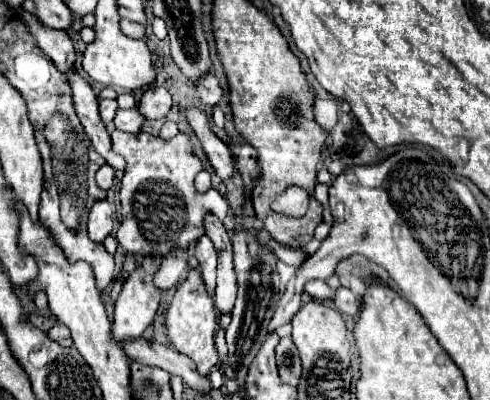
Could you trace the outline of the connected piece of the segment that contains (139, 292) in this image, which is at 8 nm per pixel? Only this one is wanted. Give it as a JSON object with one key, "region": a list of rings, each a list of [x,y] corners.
{"region":[[[145,255],[143,261],[133,271],[131,279],[127,279],[123,283],[123,289],[115,303],[115,319],[113,319],[115,341],[121,343],[125,339],[141,337],[141,333],[153,323],[153,317],[155,317],[155,313],[159,309],[159,301],[161,301],[161,291],[153,285],[153,275],[159,271],[159,265],[161,265],[161,259],[155,259],[155,255]]]}

